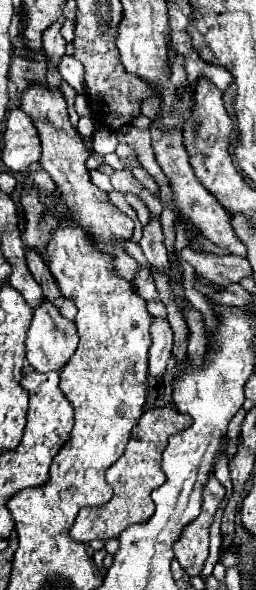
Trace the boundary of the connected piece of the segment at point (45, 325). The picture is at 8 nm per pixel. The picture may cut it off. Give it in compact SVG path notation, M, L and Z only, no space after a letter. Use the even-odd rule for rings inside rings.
M43 300L41 306L35 308L33 312L33 322L31 328L27 332L27 340L25 340L25 350L27 350L27 362L37 370L37 372L49 372L49 370L59 370L75 352L77 348L77 330L75 324L65 320L59 314L59 308L51 302L51 300Z

